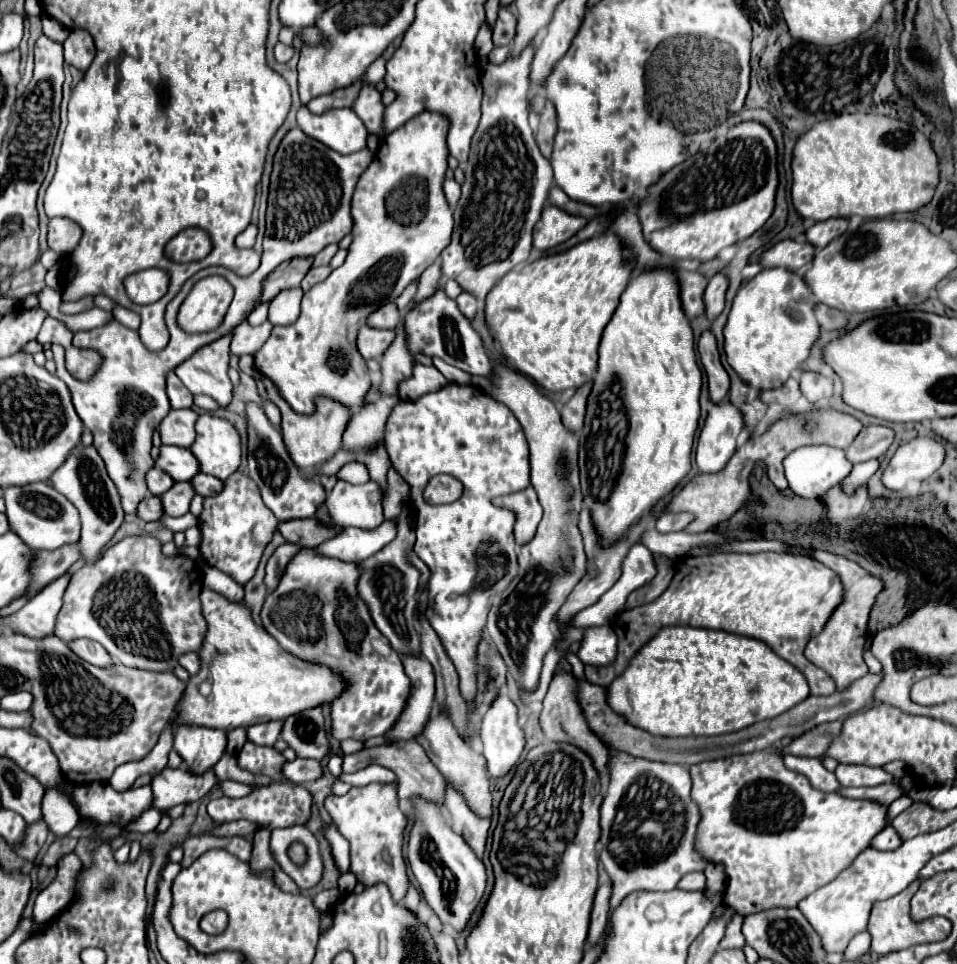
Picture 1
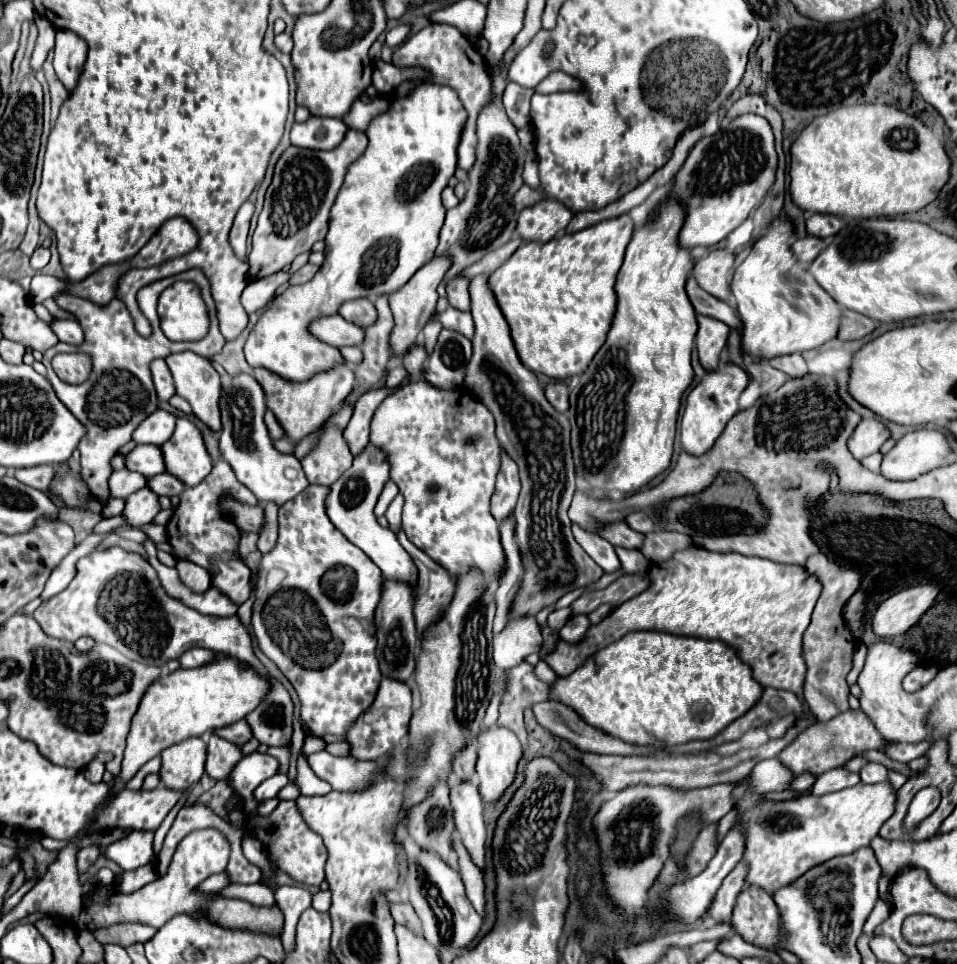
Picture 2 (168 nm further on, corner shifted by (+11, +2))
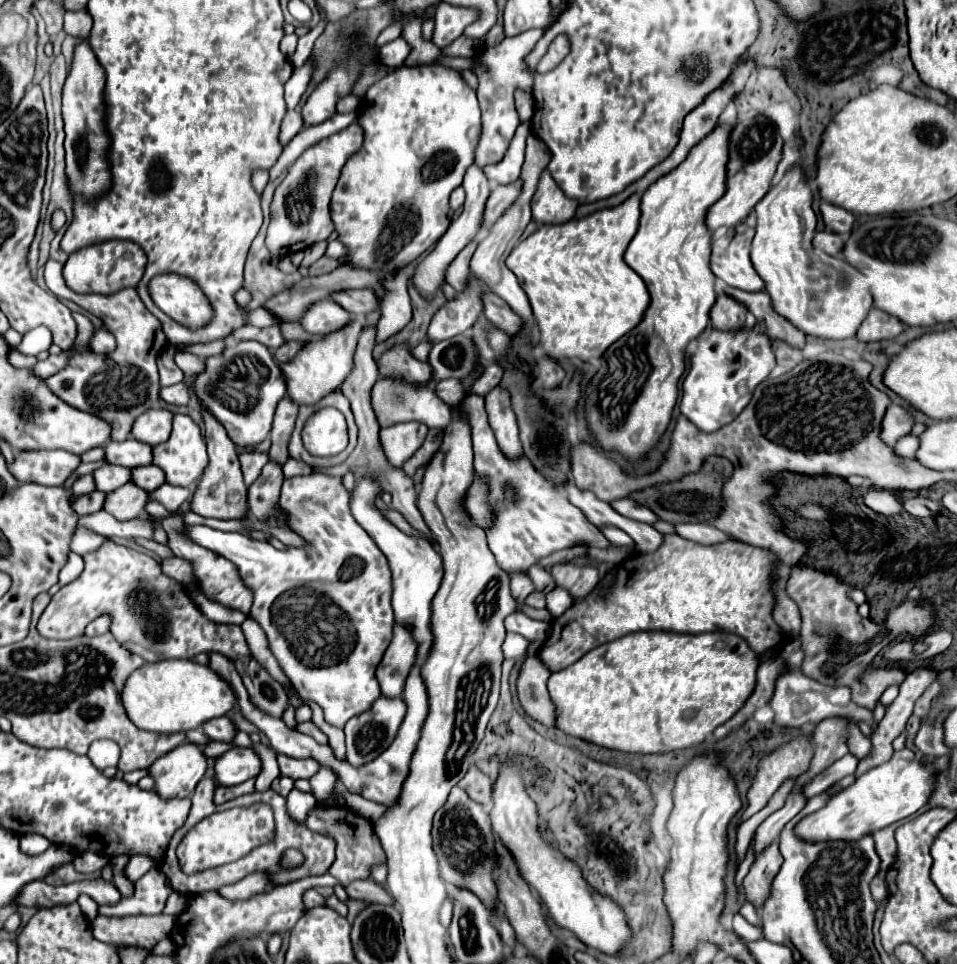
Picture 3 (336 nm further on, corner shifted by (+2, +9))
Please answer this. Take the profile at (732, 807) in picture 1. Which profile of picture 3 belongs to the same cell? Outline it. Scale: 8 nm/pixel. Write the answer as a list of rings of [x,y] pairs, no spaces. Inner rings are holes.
[[[890,759],[860,775],[854,781],[854,785],[834,795],[826,807],[804,817],[796,833],[798,837],[806,837],[806,841],[830,841],[830,839],[852,841],[914,815],[920,807],[928,803],[934,789],[936,789],[934,773],[922,761]]]

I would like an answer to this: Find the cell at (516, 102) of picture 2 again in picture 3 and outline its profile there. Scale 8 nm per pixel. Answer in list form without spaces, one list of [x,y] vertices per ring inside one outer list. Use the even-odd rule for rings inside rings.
[[[522,123],[506,151],[506,157],[496,163],[496,165],[486,165],[484,173],[490,181],[496,181],[500,185],[514,183],[516,177],[520,177],[520,167],[524,163],[524,147],[526,147],[526,137],[530,135],[530,123]]]

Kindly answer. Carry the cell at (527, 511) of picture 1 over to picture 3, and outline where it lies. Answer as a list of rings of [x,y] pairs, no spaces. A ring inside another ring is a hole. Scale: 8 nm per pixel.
[[[494,387],[486,397],[486,411],[490,419],[490,427],[498,439],[498,445],[506,457],[514,459],[522,453],[522,443],[518,439],[518,423],[516,415],[510,407],[510,391],[504,387]]]

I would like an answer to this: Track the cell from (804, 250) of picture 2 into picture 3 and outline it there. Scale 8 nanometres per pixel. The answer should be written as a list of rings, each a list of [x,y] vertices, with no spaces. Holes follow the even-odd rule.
[[[822,231],[822,233],[816,233],[814,237],[814,247],[828,253],[828,255],[834,255],[838,257],[844,249],[844,239],[842,235],[838,233],[828,233],[828,231]]]

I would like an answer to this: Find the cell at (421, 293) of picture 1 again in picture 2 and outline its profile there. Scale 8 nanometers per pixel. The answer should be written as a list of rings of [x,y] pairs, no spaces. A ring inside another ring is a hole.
[[[433,258],[419,272],[415,272],[413,278],[405,286],[401,286],[401,290],[397,290],[395,294],[389,294],[389,304],[391,304],[393,322],[395,322],[395,326],[389,334],[389,352],[393,358],[401,358],[409,352],[409,346],[417,340],[419,332],[423,330],[423,326],[429,322],[431,314],[435,312],[435,304],[439,298],[437,286],[441,284],[441,280],[445,276],[445,268],[449,268],[449,260]]]

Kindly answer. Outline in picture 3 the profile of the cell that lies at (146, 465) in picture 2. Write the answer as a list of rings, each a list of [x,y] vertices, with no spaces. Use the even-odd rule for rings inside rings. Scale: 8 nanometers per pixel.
[[[126,439],[122,443],[110,441],[106,445],[106,463],[112,465],[120,465],[120,467],[140,467],[140,465],[150,465],[150,445],[142,445],[140,441],[134,439]]]

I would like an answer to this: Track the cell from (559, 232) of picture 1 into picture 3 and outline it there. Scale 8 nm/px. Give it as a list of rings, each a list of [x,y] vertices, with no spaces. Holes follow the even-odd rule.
[[[544,171],[532,199],[532,217],[538,223],[564,223],[566,219],[574,217],[576,207],[578,201],[566,197],[552,175]]]

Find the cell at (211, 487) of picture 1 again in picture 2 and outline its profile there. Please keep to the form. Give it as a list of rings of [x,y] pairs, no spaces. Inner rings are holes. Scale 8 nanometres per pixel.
[[[165,472],[161,476],[153,476],[149,478],[149,484],[147,484],[153,492],[157,492],[157,496],[181,496],[181,492],[185,490],[185,484],[181,484],[179,478],[175,478],[173,474]]]

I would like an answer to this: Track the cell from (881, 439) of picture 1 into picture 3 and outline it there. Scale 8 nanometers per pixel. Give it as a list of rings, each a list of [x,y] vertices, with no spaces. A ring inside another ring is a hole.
[[[890,405],[890,409],[886,411],[884,423],[882,423],[882,439],[888,445],[894,445],[900,437],[908,435],[914,427],[914,415],[902,407],[902,405]]]

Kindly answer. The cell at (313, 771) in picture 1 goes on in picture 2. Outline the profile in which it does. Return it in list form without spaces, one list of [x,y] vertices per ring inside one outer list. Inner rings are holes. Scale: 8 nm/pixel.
[[[253,752],[247,754],[239,760],[239,764],[235,766],[229,786],[245,798],[244,809],[248,816],[258,814],[257,804],[253,796],[253,790],[267,778],[275,776],[279,772],[279,762],[269,756],[269,754],[261,754],[261,752]]]

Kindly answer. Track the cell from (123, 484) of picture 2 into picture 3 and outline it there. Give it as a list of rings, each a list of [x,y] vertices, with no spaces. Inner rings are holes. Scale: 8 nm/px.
[[[102,465],[100,469],[96,469],[92,473],[92,477],[94,477],[96,491],[110,493],[110,491],[130,483],[130,469],[122,469],[122,467],[114,467],[114,465]]]

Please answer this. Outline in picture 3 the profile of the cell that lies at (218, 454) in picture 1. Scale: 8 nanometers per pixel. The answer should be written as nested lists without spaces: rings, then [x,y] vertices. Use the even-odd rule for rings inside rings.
[[[176,415],[172,421],[172,435],[166,443],[152,447],[152,465],[160,467],[166,475],[166,483],[180,485],[180,487],[192,487],[194,481],[202,475],[202,469],[206,467],[208,455],[206,455],[206,443],[200,435],[198,425],[188,415]]]

